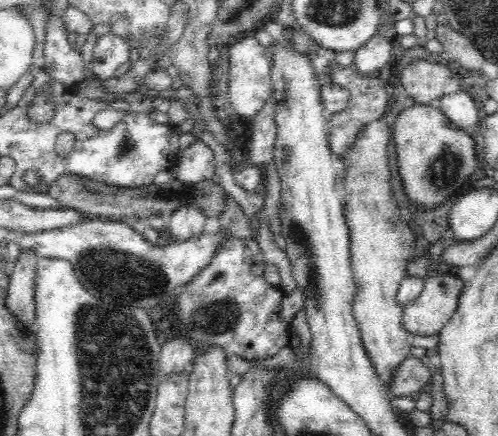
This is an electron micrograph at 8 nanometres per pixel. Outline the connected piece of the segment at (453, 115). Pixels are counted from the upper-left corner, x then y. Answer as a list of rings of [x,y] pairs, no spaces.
[[[460,90],[460,92],[444,93],[436,100],[435,105],[446,115],[446,119],[453,127],[459,129],[478,127],[478,109],[468,92]]]

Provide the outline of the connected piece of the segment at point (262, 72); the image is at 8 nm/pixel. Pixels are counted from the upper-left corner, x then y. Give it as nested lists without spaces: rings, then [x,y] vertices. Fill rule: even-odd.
[[[249,34],[229,48],[229,72],[227,99],[236,114],[244,118],[254,118],[266,104],[271,94],[271,58],[267,48]]]

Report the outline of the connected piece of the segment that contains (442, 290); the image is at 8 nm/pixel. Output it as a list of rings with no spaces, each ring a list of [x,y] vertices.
[[[433,276],[425,279],[420,296],[403,307],[403,329],[410,336],[440,334],[457,306],[464,283],[453,276]]]

